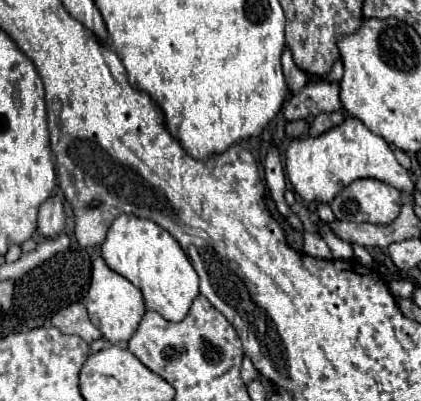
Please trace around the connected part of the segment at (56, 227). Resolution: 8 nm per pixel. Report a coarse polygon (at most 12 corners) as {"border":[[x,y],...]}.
{"border":[[49,197],[39,207],[37,233],[55,237],[65,227],[63,203]]}

